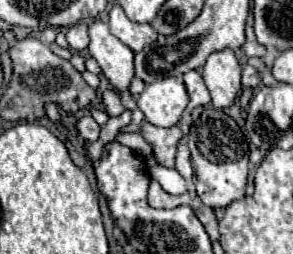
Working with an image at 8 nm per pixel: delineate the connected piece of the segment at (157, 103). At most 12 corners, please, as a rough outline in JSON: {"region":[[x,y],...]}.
{"region":[[180,78],[148,84],[136,104],[150,124],[170,128],[188,106]]}

